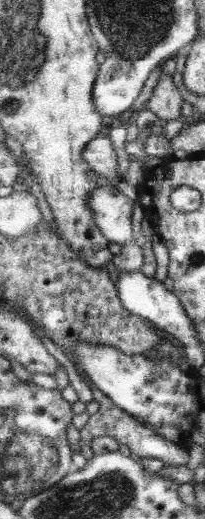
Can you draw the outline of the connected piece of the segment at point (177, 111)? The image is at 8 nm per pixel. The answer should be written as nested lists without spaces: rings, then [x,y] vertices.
[[[162,73],[152,97],[143,105],[160,119],[176,121],[182,116],[182,93],[176,88],[173,74]]]

